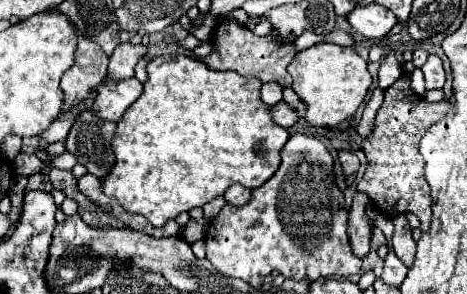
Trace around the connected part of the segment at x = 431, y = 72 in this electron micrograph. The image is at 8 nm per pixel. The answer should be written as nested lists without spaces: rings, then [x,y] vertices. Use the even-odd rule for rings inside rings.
[[[429,56],[427,62],[421,66],[421,70],[423,70],[423,76],[425,76],[427,90],[443,88],[445,80],[447,80],[447,74],[443,70],[443,60],[439,56]]]

